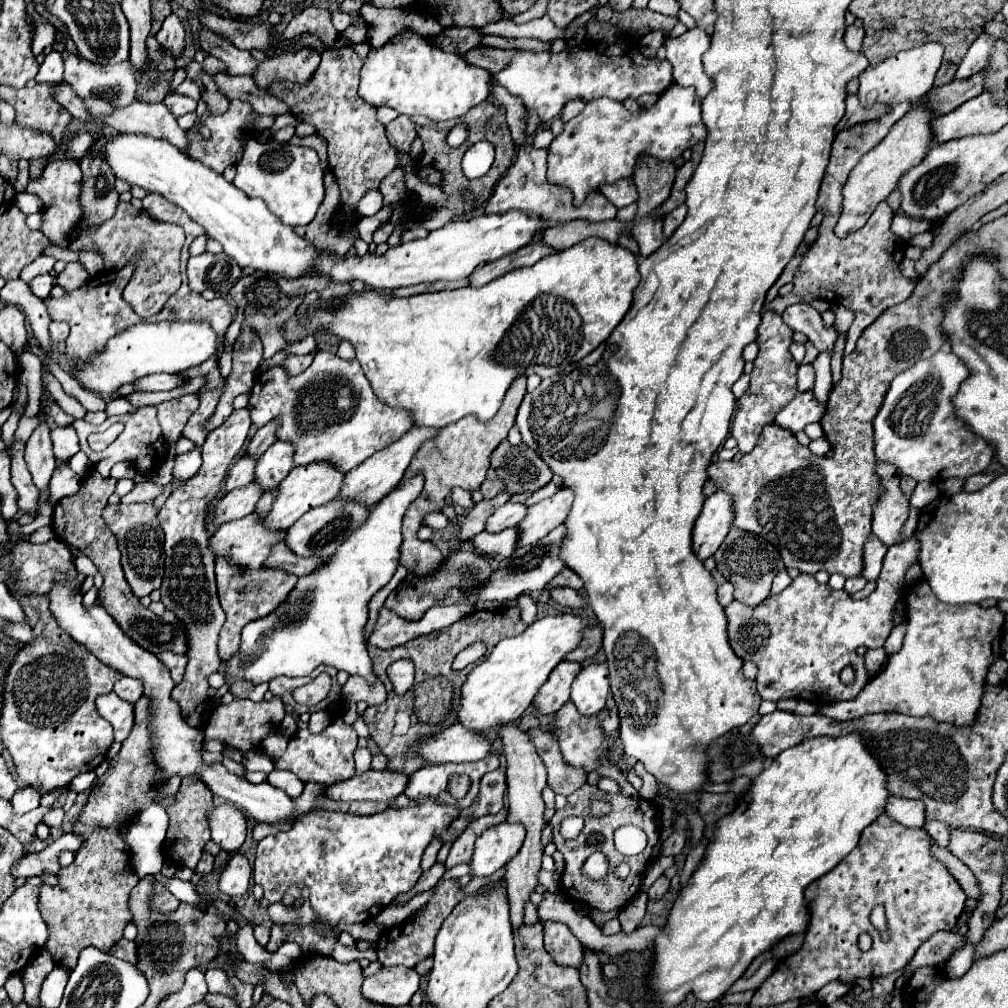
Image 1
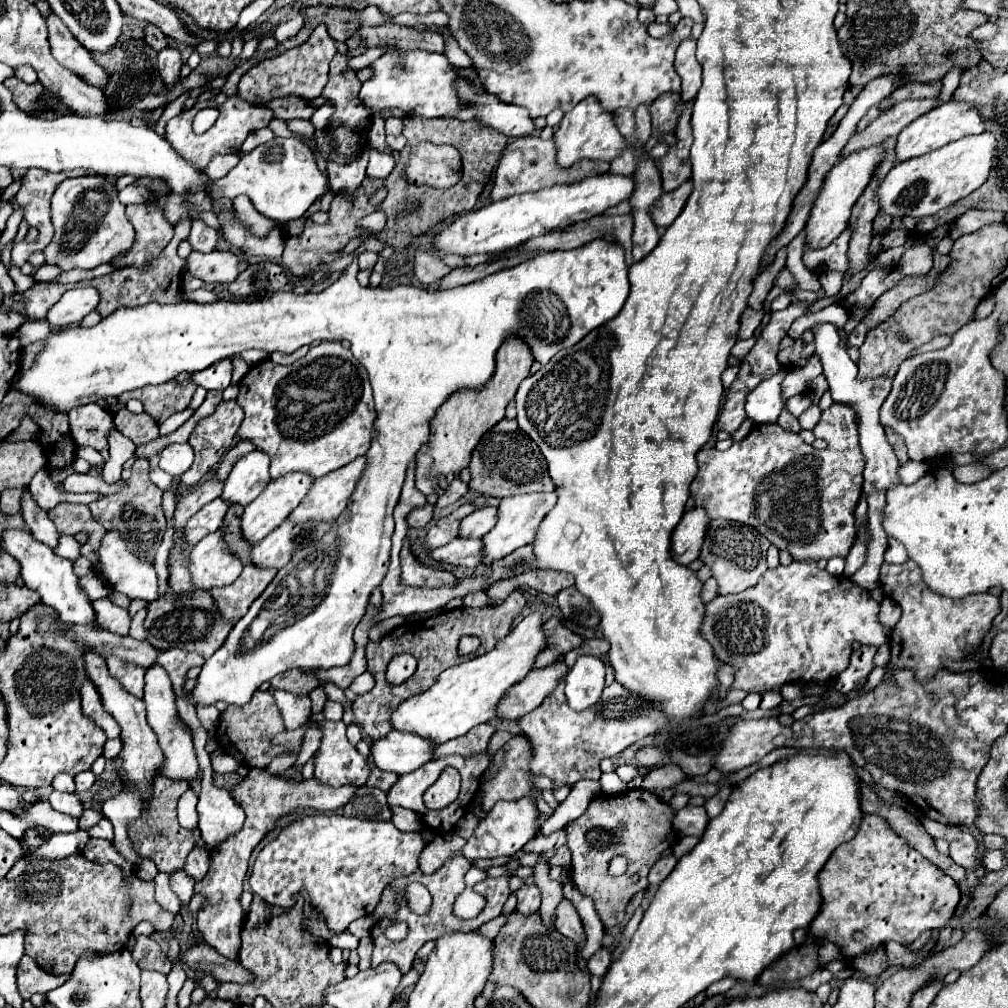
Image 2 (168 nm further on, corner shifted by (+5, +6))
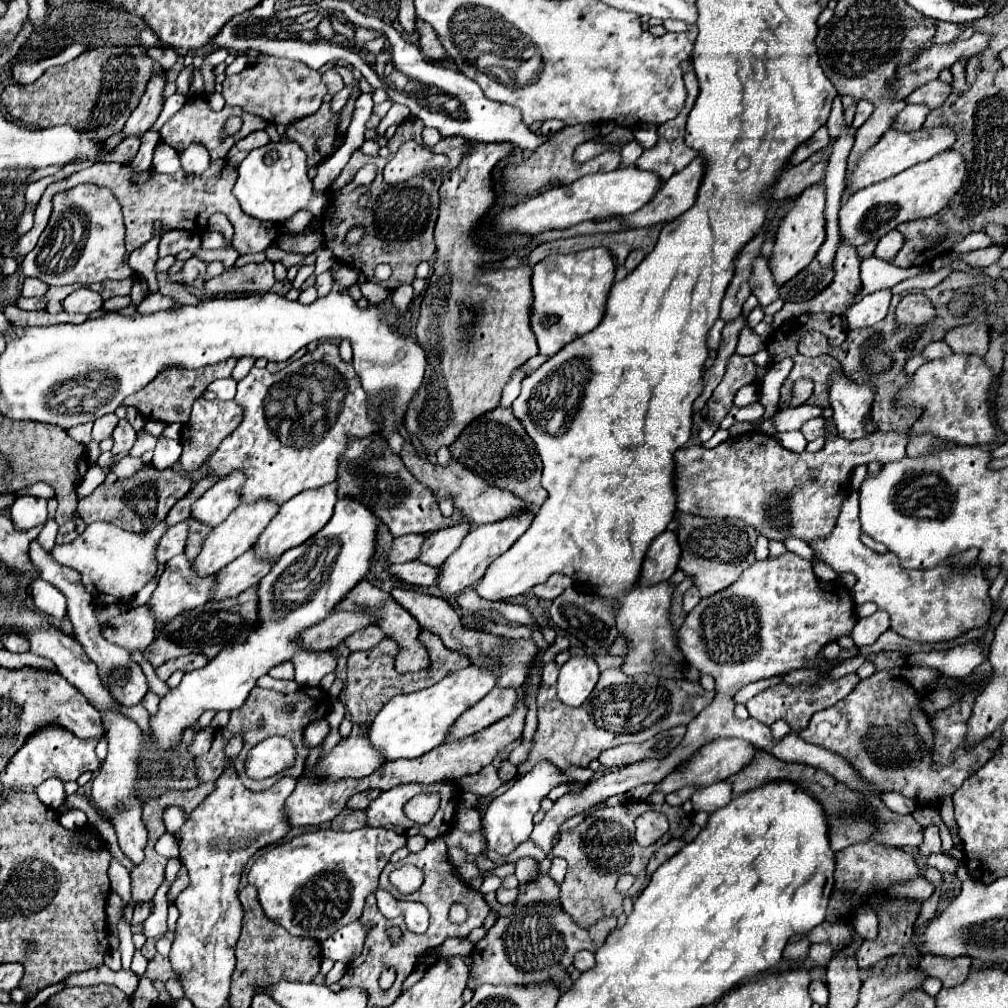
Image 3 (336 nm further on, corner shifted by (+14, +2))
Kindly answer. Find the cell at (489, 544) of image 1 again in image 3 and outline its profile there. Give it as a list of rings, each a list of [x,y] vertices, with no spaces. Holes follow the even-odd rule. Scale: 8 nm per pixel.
[[[417,559],[401,563],[401,565],[391,565],[389,573],[399,577],[405,583],[413,583],[413,585],[433,585],[439,577],[441,567],[433,567],[433,565],[425,565]]]

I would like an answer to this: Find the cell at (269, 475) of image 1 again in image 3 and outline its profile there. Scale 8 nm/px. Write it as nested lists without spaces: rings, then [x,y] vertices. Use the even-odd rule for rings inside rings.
[[[241,471],[229,473],[217,481],[203,497],[199,497],[191,507],[191,517],[215,527],[223,523],[229,513],[241,503],[241,485],[245,483],[245,475]]]

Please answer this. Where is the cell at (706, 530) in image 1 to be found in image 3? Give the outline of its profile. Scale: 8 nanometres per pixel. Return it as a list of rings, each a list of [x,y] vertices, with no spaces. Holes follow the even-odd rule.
[[[663,531],[649,547],[649,553],[643,561],[641,571],[641,583],[653,585],[659,581],[667,581],[679,565],[681,559],[681,547],[677,541],[675,531]]]

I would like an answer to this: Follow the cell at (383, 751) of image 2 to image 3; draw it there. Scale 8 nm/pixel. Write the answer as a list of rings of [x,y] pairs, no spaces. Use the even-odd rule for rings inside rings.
[[[365,735],[347,737],[343,743],[339,743],[325,759],[311,767],[309,775],[317,777],[329,777],[329,779],[341,779],[341,777],[365,777],[371,775],[375,769],[381,767],[381,753],[369,745]]]

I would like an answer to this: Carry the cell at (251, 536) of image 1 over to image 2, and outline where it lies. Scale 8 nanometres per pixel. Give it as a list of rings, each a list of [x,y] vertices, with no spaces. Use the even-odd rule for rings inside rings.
[[[210,533],[198,541],[188,555],[188,571],[194,589],[214,589],[232,585],[244,565],[228,551],[222,533]]]

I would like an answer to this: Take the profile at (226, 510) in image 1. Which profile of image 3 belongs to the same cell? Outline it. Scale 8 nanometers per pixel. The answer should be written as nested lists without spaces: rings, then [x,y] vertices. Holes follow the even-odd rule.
[[[189,519],[181,521],[181,523],[173,525],[173,527],[169,527],[169,531],[159,541],[157,561],[159,563],[167,563],[175,555],[183,553],[185,551],[185,543],[187,543],[187,535],[189,535]]]

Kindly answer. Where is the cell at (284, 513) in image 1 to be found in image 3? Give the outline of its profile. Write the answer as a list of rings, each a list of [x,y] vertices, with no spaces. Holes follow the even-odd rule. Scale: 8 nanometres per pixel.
[[[253,501],[251,505],[239,505],[221,525],[217,525],[209,537],[203,543],[203,549],[199,557],[193,561],[193,567],[201,577],[209,573],[221,571],[225,565],[229,565],[233,559],[243,555],[247,549],[251,549],[257,541],[257,537],[263,533],[263,529],[269,525],[269,521],[275,517],[279,505],[273,505],[273,501]]]

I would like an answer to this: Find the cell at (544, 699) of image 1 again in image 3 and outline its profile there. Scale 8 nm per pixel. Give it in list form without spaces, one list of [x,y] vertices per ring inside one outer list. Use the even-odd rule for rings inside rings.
[[[495,687],[491,693],[487,693],[485,699],[481,699],[477,705],[473,705],[473,709],[467,709],[457,719],[457,723],[451,729],[449,741],[463,739],[463,737],[477,733],[477,731],[493,725],[495,721],[507,717],[517,707],[517,701],[519,701],[517,689]]]

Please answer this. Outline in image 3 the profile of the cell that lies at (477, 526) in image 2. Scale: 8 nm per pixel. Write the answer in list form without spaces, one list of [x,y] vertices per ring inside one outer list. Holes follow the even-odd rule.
[[[461,523],[429,533],[427,541],[421,547],[419,561],[425,561],[429,565],[443,565],[447,557],[457,549],[457,545],[461,545],[461,541],[467,537],[469,529],[471,529],[469,523]]]

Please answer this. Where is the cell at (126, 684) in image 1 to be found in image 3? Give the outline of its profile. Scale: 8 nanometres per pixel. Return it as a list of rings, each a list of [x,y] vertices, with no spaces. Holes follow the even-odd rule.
[[[37,539],[31,541],[29,545],[29,553],[31,553],[31,561],[41,569],[41,579],[51,583],[53,587],[61,589],[63,595],[67,597],[67,615],[73,623],[73,633],[75,633],[75,639],[83,645],[87,657],[91,661],[97,663],[99,667],[99,677],[103,681],[103,685],[111,691],[111,695],[115,697],[115,701],[119,701],[121,705],[125,707],[131,707],[131,705],[137,705],[145,693],[147,693],[147,679],[139,667],[139,663],[135,663],[131,657],[129,657],[129,651],[105,641],[105,637],[101,637],[101,625],[97,621],[97,605],[93,601],[93,597],[85,591],[85,587],[81,585],[81,575],[75,571],[75,569],[69,569],[65,565],[57,565],[57,561],[53,561],[51,553],[45,551]]]

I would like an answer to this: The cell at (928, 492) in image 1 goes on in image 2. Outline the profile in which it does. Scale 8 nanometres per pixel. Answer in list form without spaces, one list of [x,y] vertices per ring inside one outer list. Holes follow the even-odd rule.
[[[908,461],[904,465],[900,465],[900,481],[910,485],[910,483],[916,483],[920,477],[926,475],[928,467],[924,463],[918,463],[918,461]]]

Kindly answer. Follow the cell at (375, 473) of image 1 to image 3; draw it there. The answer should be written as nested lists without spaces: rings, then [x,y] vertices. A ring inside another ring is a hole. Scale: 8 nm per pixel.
[[[335,481],[329,483],[329,485],[323,485],[321,489],[307,489],[307,491],[301,491],[297,497],[291,497],[285,505],[281,505],[279,513],[271,519],[271,523],[267,525],[267,529],[259,535],[259,539],[255,543],[257,555],[277,559],[287,549],[297,547],[303,541],[307,541],[309,537],[313,537],[331,519],[335,501],[337,501],[337,483]]]

